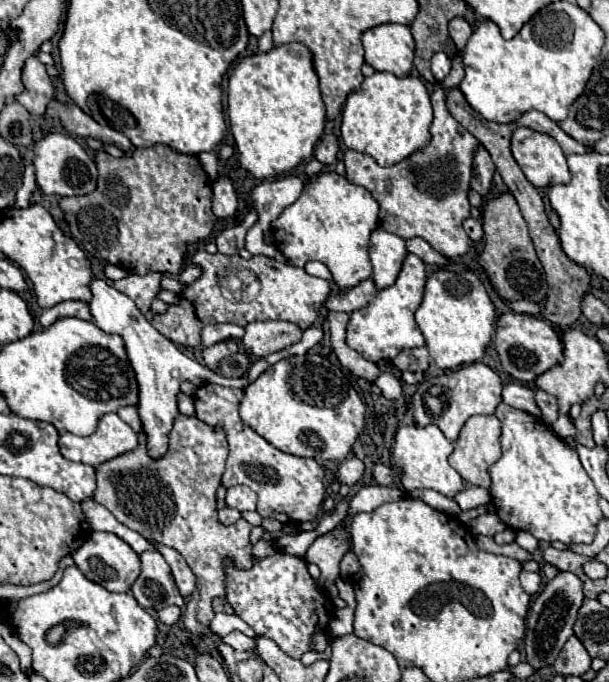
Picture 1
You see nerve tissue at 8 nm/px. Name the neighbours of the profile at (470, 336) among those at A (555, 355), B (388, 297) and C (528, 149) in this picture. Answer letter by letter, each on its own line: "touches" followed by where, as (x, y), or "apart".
A: touches (494, 330)
B: touches (418, 308)
C: apart

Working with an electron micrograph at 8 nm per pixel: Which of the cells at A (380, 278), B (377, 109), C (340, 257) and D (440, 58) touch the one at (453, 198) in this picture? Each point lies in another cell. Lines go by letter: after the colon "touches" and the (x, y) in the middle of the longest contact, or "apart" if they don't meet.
A: touches (391, 232)
B: touches (411, 153)
C: touches (369, 192)
D: touches (448, 74)

